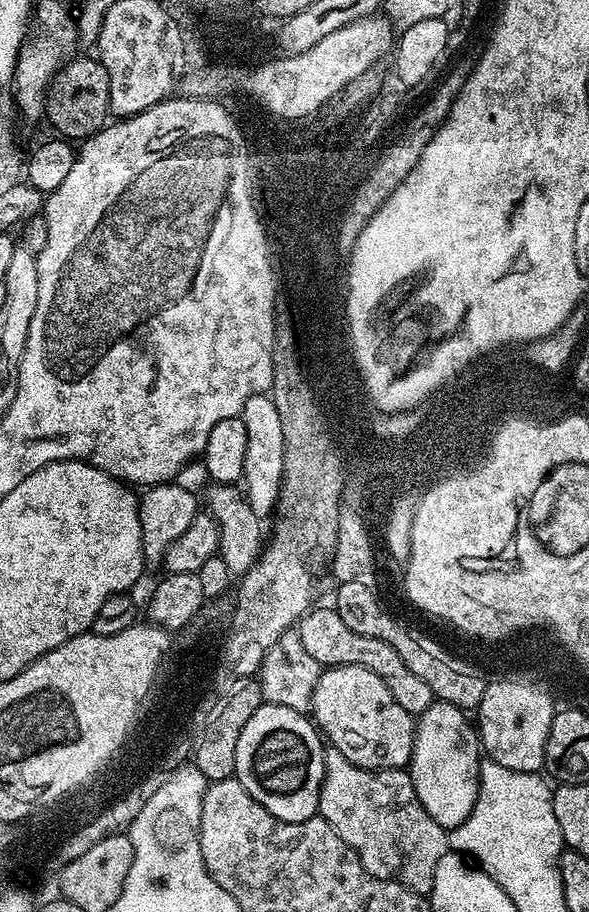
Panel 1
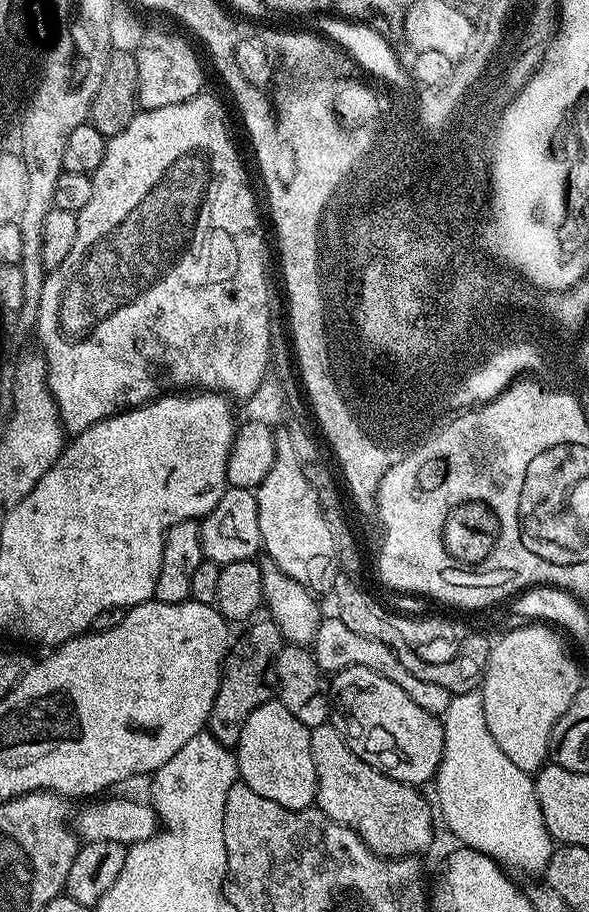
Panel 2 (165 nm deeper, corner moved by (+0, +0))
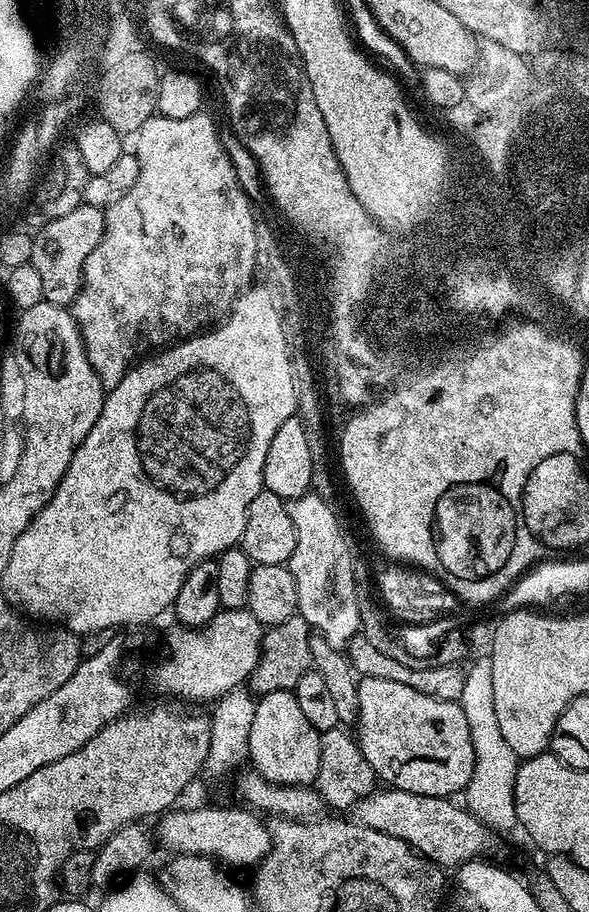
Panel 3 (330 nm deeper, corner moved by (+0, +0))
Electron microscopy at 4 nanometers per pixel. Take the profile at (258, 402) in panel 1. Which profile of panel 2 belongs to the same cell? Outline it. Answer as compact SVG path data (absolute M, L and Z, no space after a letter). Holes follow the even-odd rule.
M285 430L276 432L276 457L270 474L255 489L256 501L258 502L258 524L262 530L263 551L267 559L273 560L281 570L294 582L302 582L309 592L313 594L331 593L334 586L334 578L337 573L336 548L333 548L334 532L333 525L324 525L326 518L321 515L316 505L316 496L313 495L315 488L306 480L305 468L298 463L297 455L294 454L293 439Z

